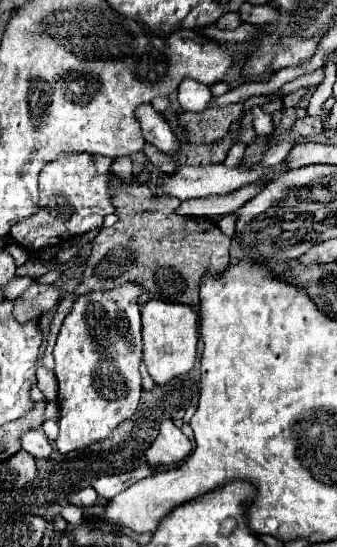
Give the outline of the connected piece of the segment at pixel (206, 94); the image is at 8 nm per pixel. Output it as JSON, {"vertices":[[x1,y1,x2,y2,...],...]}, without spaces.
{"vertices":[[184,79,178,87,178,101,184,111,194,111,194,113,204,111,210,99,212,99,210,87,194,79]]}

